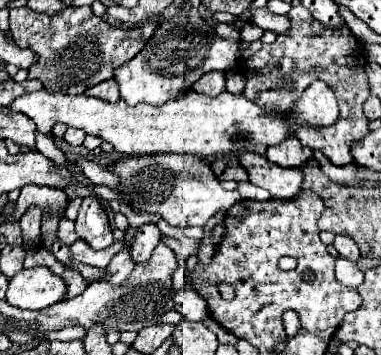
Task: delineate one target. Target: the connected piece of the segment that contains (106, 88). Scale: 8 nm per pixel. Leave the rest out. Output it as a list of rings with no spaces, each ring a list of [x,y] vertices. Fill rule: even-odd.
[[[108,79],[108,81],[102,81],[94,87],[90,87],[86,91],[86,95],[90,97],[98,97],[98,99],[104,99],[104,101],[118,101],[120,95],[118,95],[118,83],[114,79]]]

